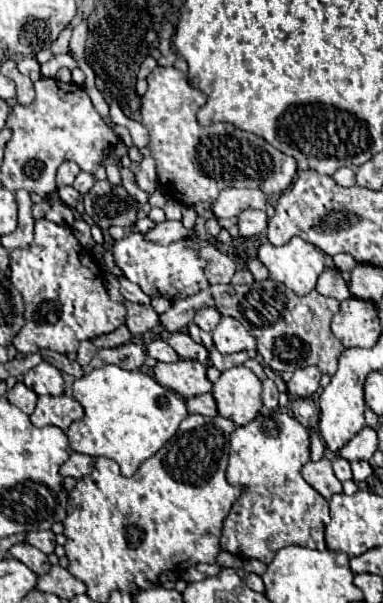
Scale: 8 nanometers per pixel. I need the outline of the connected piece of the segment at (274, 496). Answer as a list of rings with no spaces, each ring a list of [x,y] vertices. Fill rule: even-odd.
[[[274,410],[268,412],[268,416],[258,414],[248,426],[236,428],[232,432],[226,478],[230,484],[238,484],[242,488],[242,500],[230,510],[230,514],[224,520],[224,530],[220,538],[222,550],[232,552],[240,558],[256,558],[264,564],[268,564],[280,548],[292,544],[314,548],[314,550],[326,550],[322,518],[328,518],[328,502],[300,476],[300,468],[308,460],[310,460],[308,430],[286,412]],[[250,494],[256,494],[258,502],[244,502],[244,498]]]

